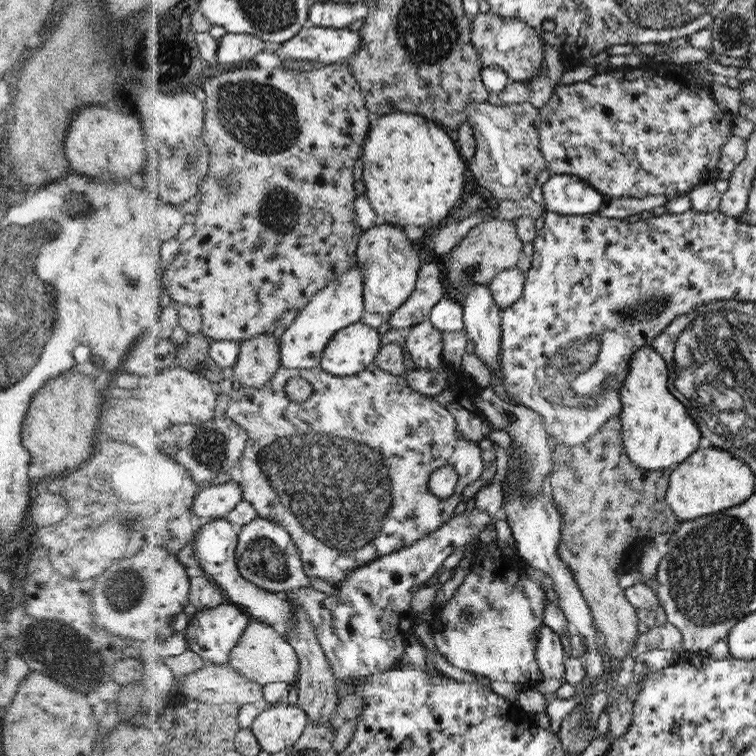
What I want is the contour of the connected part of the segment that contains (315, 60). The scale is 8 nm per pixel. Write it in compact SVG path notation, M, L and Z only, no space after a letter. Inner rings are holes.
M309 25L278 50L281 61L302 61L306 66L348 62L356 56L363 38L349 28L324 28Z

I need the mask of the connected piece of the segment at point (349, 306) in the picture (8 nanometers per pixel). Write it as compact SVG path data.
M357 262L350 272L331 282L312 299L308 307L299 311L295 322L287 328L282 337L283 366L292 369L320 367L328 345L332 343L339 332L362 320L364 312L367 311L364 293L363 264Z

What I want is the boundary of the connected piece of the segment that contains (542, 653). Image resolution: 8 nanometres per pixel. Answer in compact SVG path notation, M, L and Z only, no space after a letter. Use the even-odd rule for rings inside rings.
M547 625L541 626L538 642L538 663L543 679L558 678L565 682L566 656L560 637Z

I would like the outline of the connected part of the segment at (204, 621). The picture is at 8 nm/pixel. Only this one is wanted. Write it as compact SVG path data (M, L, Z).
M222 604L214 609L200 610L191 620L185 620L183 630L188 637L192 651L202 655L208 662L228 664L232 651L240 644L248 626L252 623L250 614L241 606Z

